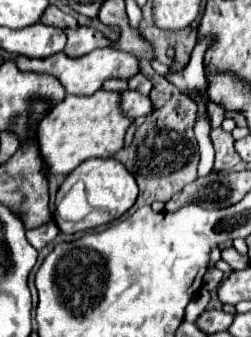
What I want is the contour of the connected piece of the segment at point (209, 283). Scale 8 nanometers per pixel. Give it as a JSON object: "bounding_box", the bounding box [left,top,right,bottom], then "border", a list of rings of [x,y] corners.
{"bounding_box":[203,268,223,291],"border":[[[217,268],[208,269],[203,277],[203,286],[208,291],[216,290],[223,280],[223,272]]]}

